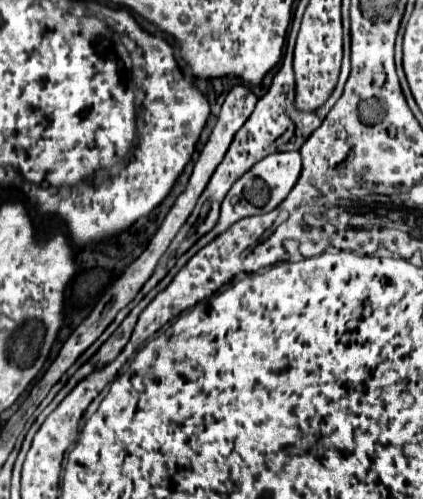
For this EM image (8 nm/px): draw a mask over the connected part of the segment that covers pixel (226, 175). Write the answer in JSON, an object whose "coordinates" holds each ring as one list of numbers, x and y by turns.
{"coordinates":[[290,53,286,55,286,59,282,59,280,63,280,69,274,73,272,77,272,83,268,87,268,91,258,99,250,119,242,125,242,129,234,135,232,143,230,143,230,151,226,153,226,157,222,159,222,163,216,167,206,191,200,195,190,219,186,221,186,229,182,227,182,231,178,231,178,235,174,237,174,243,170,243,170,251,166,251,166,255,162,255,154,275,148,279,148,283,142,287,142,297,152,289,156,287,156,283,174,267,176,259,186,253,204,233,208,233,216,221,218,221,218,211,220,211,220,203,224,199,224,195,228,193,228,189,232,187,232,183,244,175,256,161,260,161,262,157,274,153,274,151,296,151,300,149,300,145,310,137,310,133,314,129,320,127,320,123,324,121,324,117,328,115,328,111,334,107,334,103,338,101,338,97,342,95,342,89,344,89,344,83,346,83,348,75,340,75,338,79,338,85,332,93,332,97,328,99,328,103,320,109,316,109,314,113,300,113,300,111,294,111,292,107,292,99,294,99,294,73,292,73,292,59,290,59]]}

